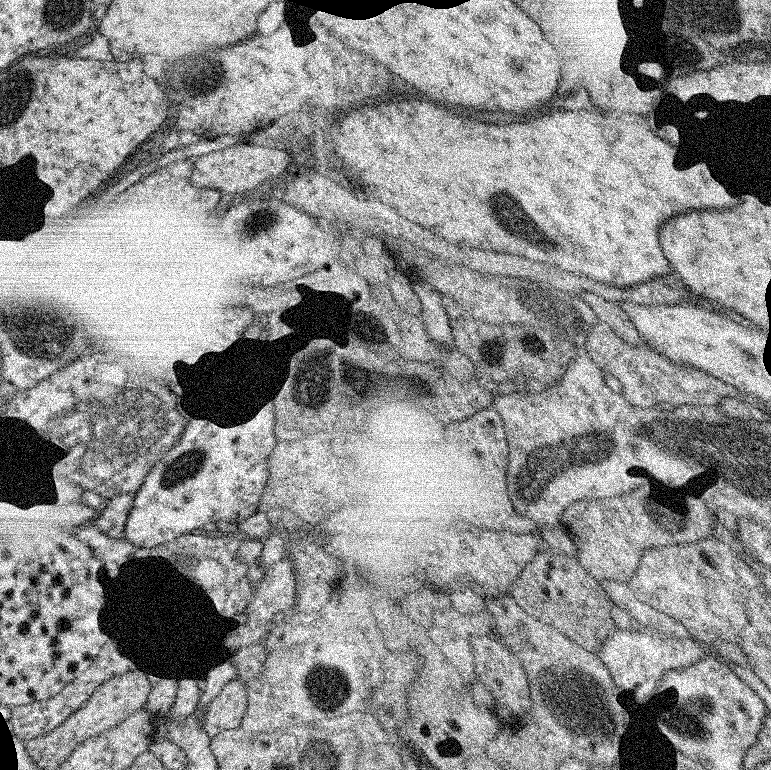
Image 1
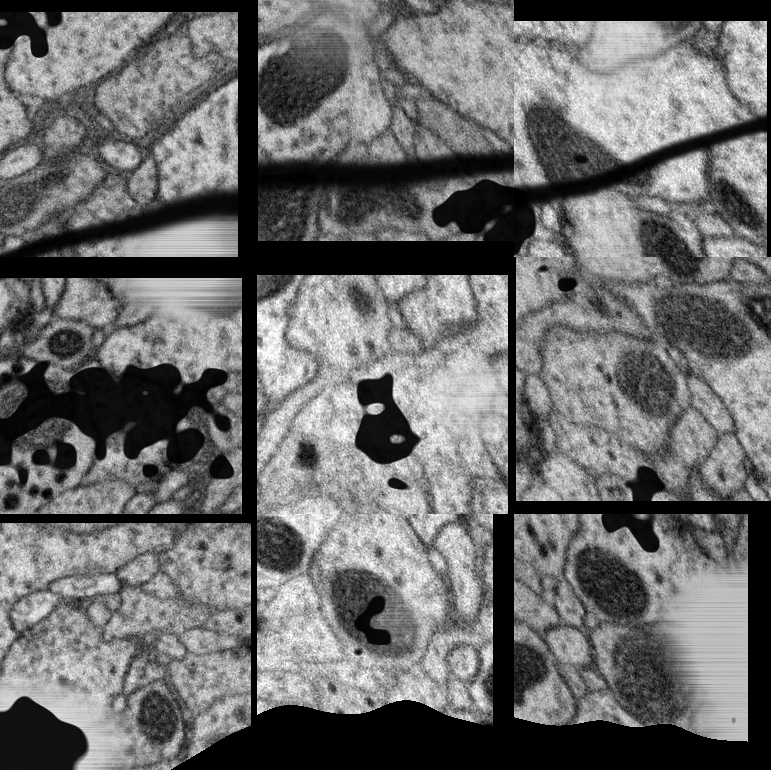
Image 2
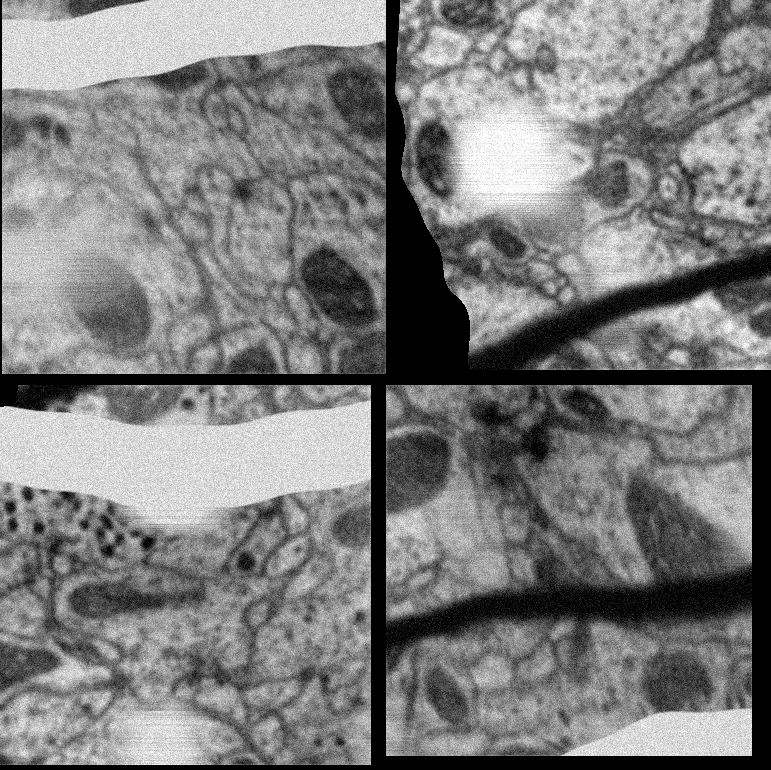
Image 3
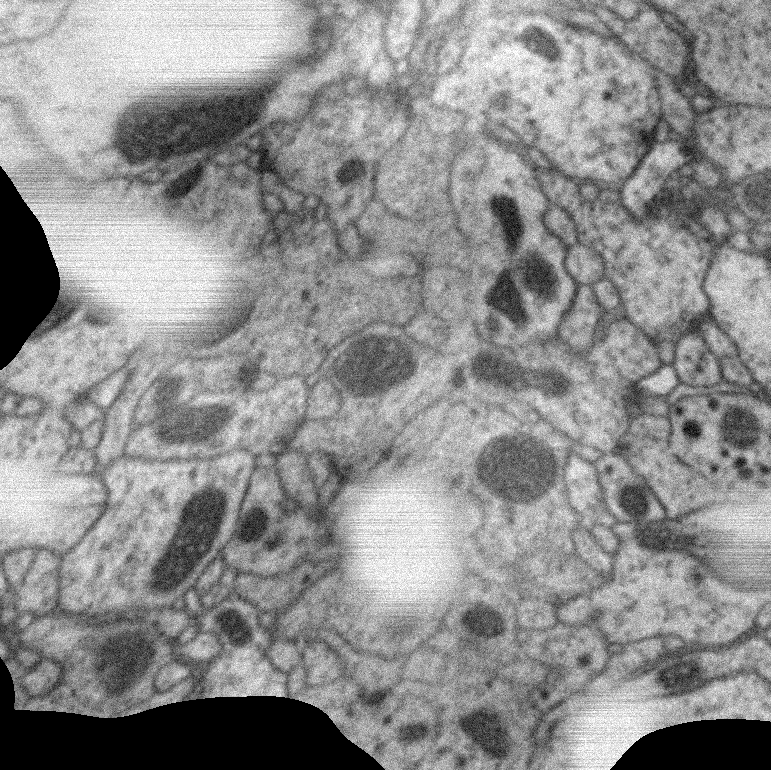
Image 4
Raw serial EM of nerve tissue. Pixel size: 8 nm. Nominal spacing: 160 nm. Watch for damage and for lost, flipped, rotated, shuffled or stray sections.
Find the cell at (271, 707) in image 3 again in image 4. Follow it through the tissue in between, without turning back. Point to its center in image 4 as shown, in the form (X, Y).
(704, 578)

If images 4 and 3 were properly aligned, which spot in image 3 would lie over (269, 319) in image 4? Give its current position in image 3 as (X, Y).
(615, 695)

